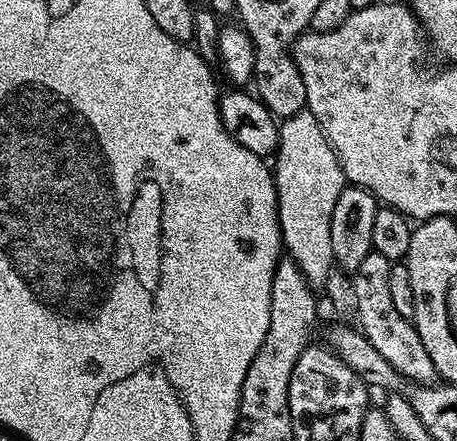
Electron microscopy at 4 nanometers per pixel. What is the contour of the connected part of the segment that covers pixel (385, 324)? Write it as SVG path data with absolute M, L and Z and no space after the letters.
M372 250L368 258L364 258L360 266L356 266L352 274L352 304L354 308L358 307L357 327L401 376L413 380L415 384L435 383L436 373L432 366L432 358L428 358L428 350L424 350L420 334L411 321L402 317L400 310L396 310L392 302L392 294L388 287L391 263L384 255Z

